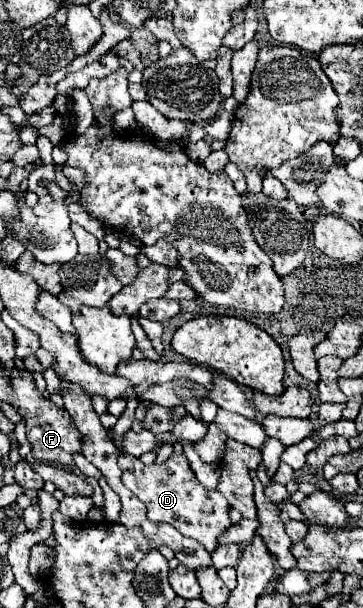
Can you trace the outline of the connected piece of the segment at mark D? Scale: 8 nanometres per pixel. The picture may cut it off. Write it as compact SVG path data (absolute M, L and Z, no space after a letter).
M119 454L117 464L123 470L121 482L131 492L135 492L139 500L143 500L143 504L147 506L147 518L151 522L167 522L173 528L177 528L183 536L203 544L205 550L215 552L221 534L233 524L229 518L231 506L217 488L207 490L199 484L185 454L171 454L169 460L165 460L163 464L149 464L149 466L145 466L135 456Z

